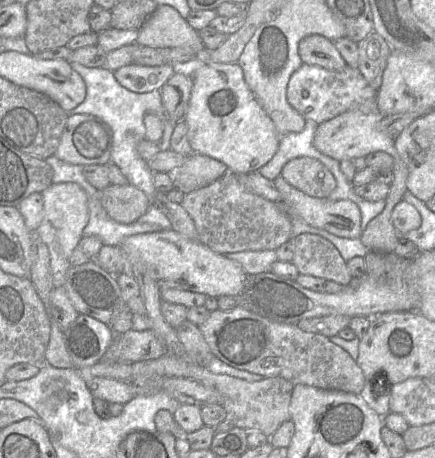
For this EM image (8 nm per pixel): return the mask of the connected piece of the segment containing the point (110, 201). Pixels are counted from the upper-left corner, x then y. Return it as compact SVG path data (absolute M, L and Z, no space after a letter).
M110 184L101 190L100 200L108 216L123 224L137 221L151 204L145 193L131 184Z

